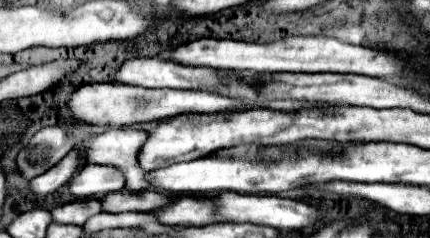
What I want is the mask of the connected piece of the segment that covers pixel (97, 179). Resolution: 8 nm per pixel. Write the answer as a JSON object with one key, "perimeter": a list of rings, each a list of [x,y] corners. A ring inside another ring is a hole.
{"perimeter":[[[81,167],[81,171],[69,181],[69,193],[77,199],[103,197],[113,191],[121,191],[125,187],[123,175],[115,171],[115,167]]]}

